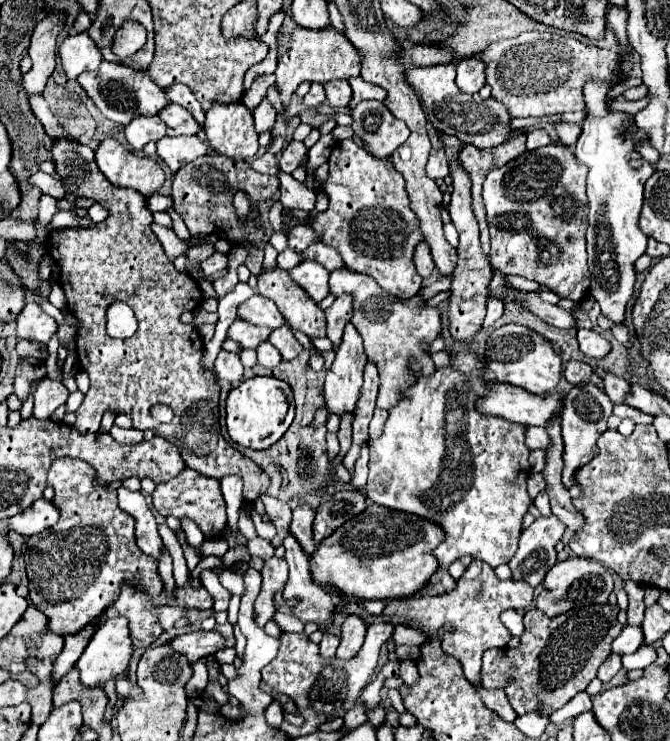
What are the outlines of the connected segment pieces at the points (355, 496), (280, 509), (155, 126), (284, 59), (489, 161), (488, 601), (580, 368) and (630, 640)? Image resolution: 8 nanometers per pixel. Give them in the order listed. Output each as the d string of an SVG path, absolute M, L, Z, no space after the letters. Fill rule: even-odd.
M337 491L335 495L323 499L313 521L315 543L321 543L321 539L335 533L337 527L341 527L347 519L359 515L365 507L365 495L359 491Z
M263 495L261 501L265 503L265 511L277 529L277 535L271 539L271 543L275 547L279 547L279 545L283 545L283 539L289 535L289 515L291 515L289 505L285 505L279 499L273 499L269 495Z
M137 117L125 127L127 141L133 149L143 149L149 141L159 141L165 137L165 123L159 117Z
M297 27L291 33L289 51L285 51L277 61L275 85L281 93L282 105L287 108L291 95L299 87L299 83L303 83L303 81L327 83L327 81L333 81L333 79L351 79L351 77L359 75L359 69L361 69L361 57L343 33L335 31L333 27L325 27L325 29L319 29L319 31Z
M517 135L513 139L509 139L507 143L487 149L487 151L477 151L477 147L473 145L465 145L459 151L459 163L465 165L465 171L471 177L471 195L473 195L473 211L475 217L479 221L481 227L481 245L483 251L489 253L489 231L487 231L487 223L485 223L485 207L483 207L483 199L481 199L481 185L485 181L485 175L491 169L503 167L505 163L509 163L511 159L515 159L517 155L521 155L525 151L525 135Z
M473 561L467 571L463 573L463 577L457 581L457 587L453 591L449 591L447 595L441 597L407 597L407 599L395 599L389 601L389 605L385 607L385 615L403 615L409 617L413 627L421 627L429 631L429 639L431 637L441 637L443 641L443 649L445 653L457 657L463 663L463 671L467 681L473 687L481 687L481 657L487 649L493 647L505 647L511 639L511 633L507 631L507 627L501 623L499 615L505 609L515 609L515 611L523 611L529 607L529 603L533 601L533 587L521 583L521 581L513 581L513 579L499 579L493 571L493 567L489 567L487 563L481 561ZM451 623L455 627L453 633L445 633L443 625Z
M569 361L569 363L565 363L563 377L565 377L571 385L587 383L589 377L591 377L591 365L587 365L587 363L583 363L583 361Z
M625 625L621 635L613 641L613 653L617 655L627 655L627 653L635 653L643 643L643 631L641 627L633 627L633 625Z

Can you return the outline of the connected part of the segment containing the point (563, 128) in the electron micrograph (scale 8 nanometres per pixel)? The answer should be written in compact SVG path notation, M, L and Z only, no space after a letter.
M561 121L561 123L555 125L561 143L563 143L563 145L569 145L569 147L577 143L577 139L579 139L579 135L581 135L581 127L583 127L581 123L567 123L567 121Z

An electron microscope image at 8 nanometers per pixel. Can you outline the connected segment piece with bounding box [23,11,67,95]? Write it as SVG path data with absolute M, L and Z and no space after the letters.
M51 11L51 13L45 13L43 21L39 21L33 31L31 45L29 45L29 57L33 61L33 67L29 73L23 75L23 87L29 95L33 95L33 93L41 95L49 75L55 69L57 37L59 37L65 21L67 21L67 13Z

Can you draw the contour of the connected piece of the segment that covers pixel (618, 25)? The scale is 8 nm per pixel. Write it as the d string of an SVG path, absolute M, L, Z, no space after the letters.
M609 5L609 11L607 11L607 23L613 27L613 31L617 33L621 45L627 45L627 33L625 33L625 27L627 27L627 9L619 9L619 7L613 7Z

